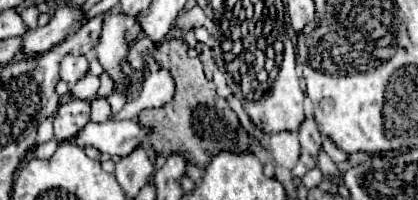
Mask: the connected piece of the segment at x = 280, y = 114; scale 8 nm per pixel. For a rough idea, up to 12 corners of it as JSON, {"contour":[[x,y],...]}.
{"contour":[[288,39],[272,85],[244,103],[264,133],[296,131],[304,93]]}

